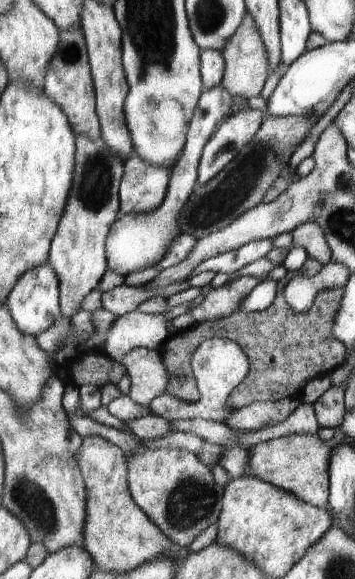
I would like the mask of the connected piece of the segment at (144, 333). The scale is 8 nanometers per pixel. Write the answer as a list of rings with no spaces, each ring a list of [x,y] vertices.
[[[189,301],[173,307],[166,314],[145,314],[136,310],[121,315],[108,329],[104,340],[104,353],[122,364],[124,355],[134,348],[158,349],[169,336],[166,322],[189,313],[189,309],[195,306],[194,301]]]

